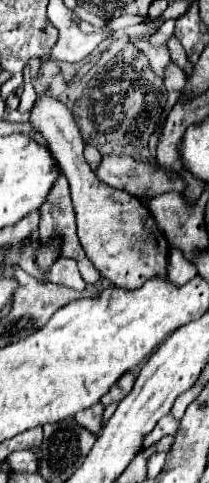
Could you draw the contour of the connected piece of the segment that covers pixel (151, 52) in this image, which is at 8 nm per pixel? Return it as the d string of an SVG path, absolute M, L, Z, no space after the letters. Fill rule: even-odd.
M140 38L134 42L150 60L150 68L154 70L156 76L164 78L164 72L166 72L166 66L170 64L170 54L166 45L160 46L148 46L146 44L146 38Z

